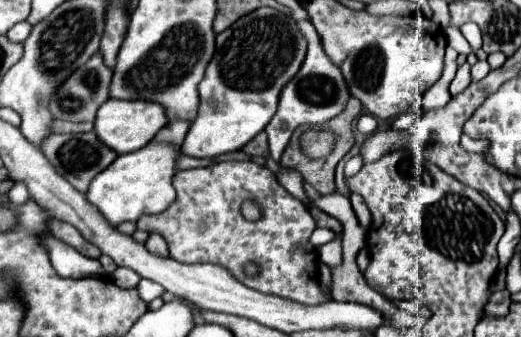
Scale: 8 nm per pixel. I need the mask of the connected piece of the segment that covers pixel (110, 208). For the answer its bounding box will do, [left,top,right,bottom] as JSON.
[84,142,180,226]

